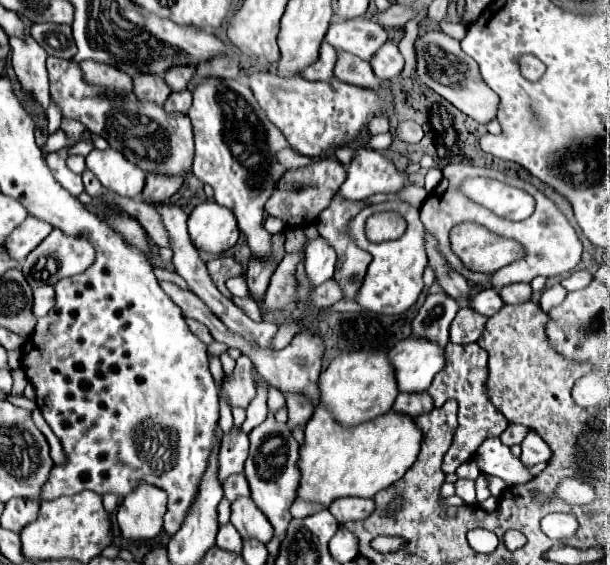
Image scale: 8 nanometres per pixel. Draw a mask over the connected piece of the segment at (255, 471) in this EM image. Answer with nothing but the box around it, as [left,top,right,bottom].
[244,414,300,542]

